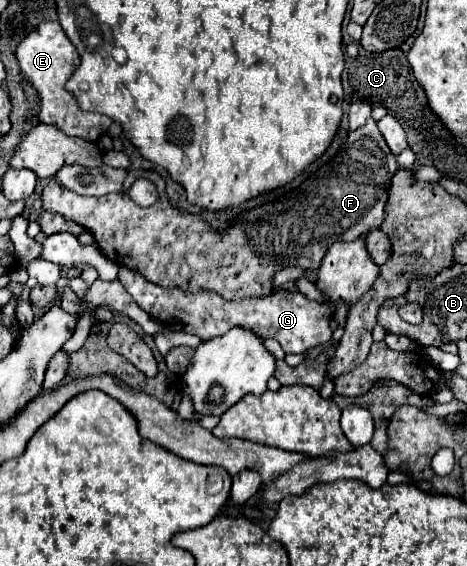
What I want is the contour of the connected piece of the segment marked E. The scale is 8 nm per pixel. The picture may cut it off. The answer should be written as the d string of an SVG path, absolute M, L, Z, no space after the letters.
M40 23L32 33L28 33L28 37L20 41L20 45L16 47L16 59L24 79L30 81L30 85L40 95L40 115L38 115L40 123L56 125L60 127L62 133L68 133L72 137L82 137L86 141L98 141L108 131L112 121L106 115L82 111L76 99L64 89L68 77L80 65L80 57L76 53L76 47L62 31L60 23Z

